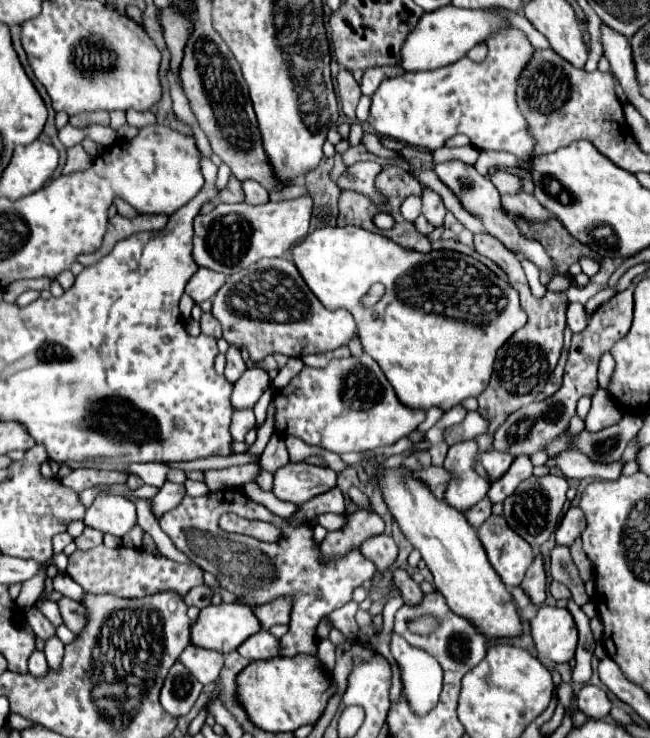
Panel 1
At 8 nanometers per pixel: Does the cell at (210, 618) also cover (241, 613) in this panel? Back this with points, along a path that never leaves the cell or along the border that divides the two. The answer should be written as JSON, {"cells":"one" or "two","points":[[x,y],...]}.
{"cells":"one","points":[[227,619]]}

